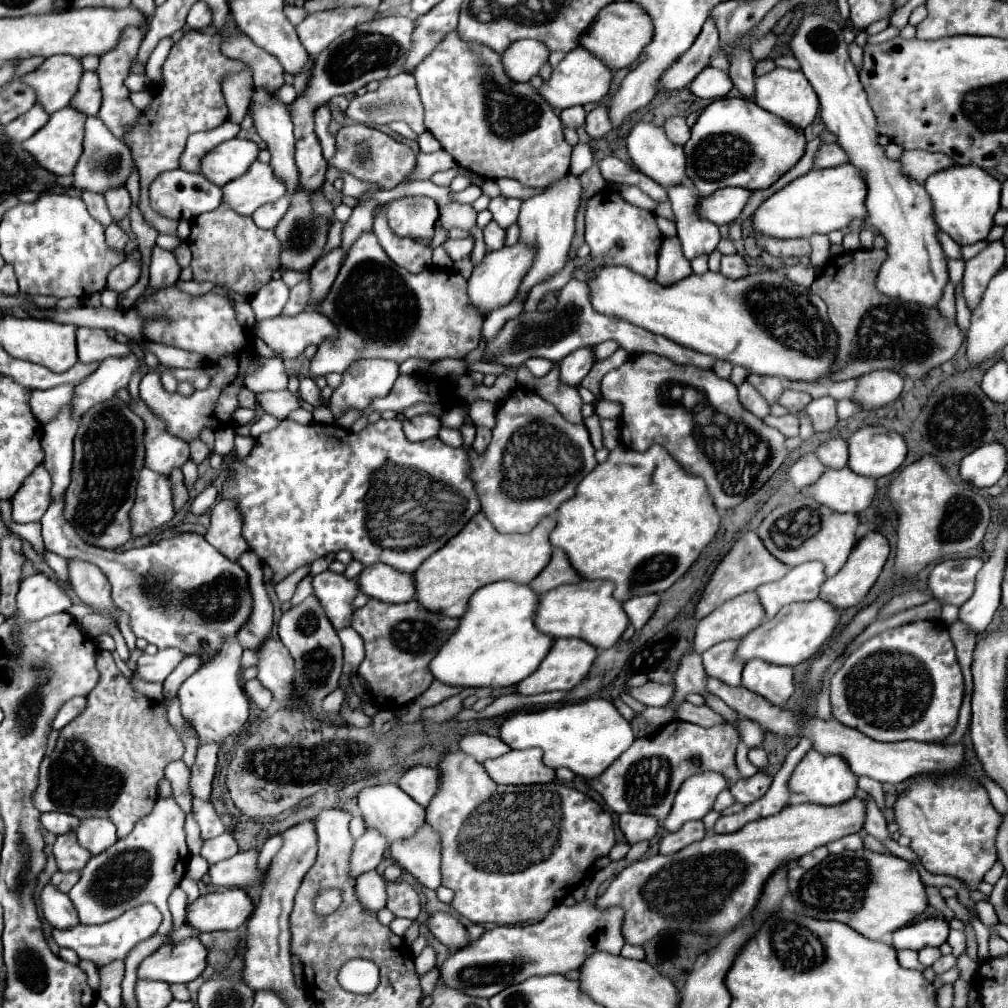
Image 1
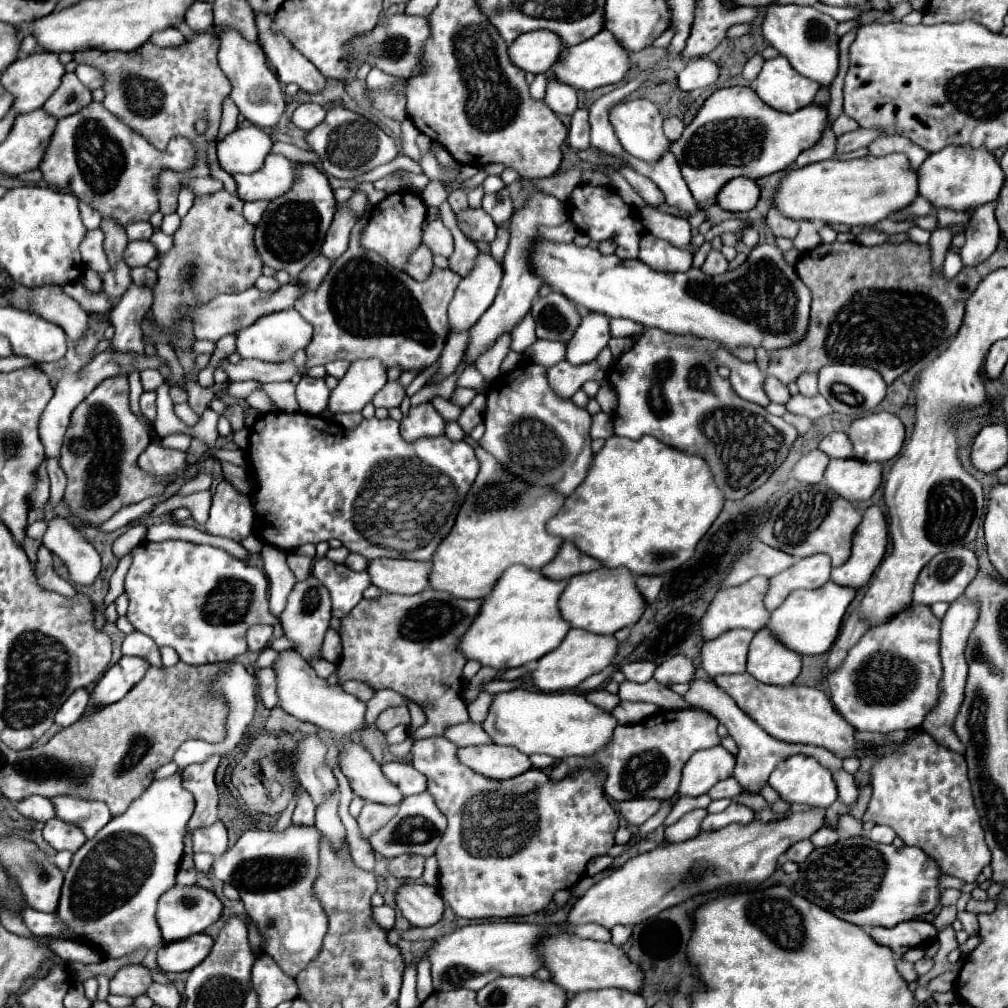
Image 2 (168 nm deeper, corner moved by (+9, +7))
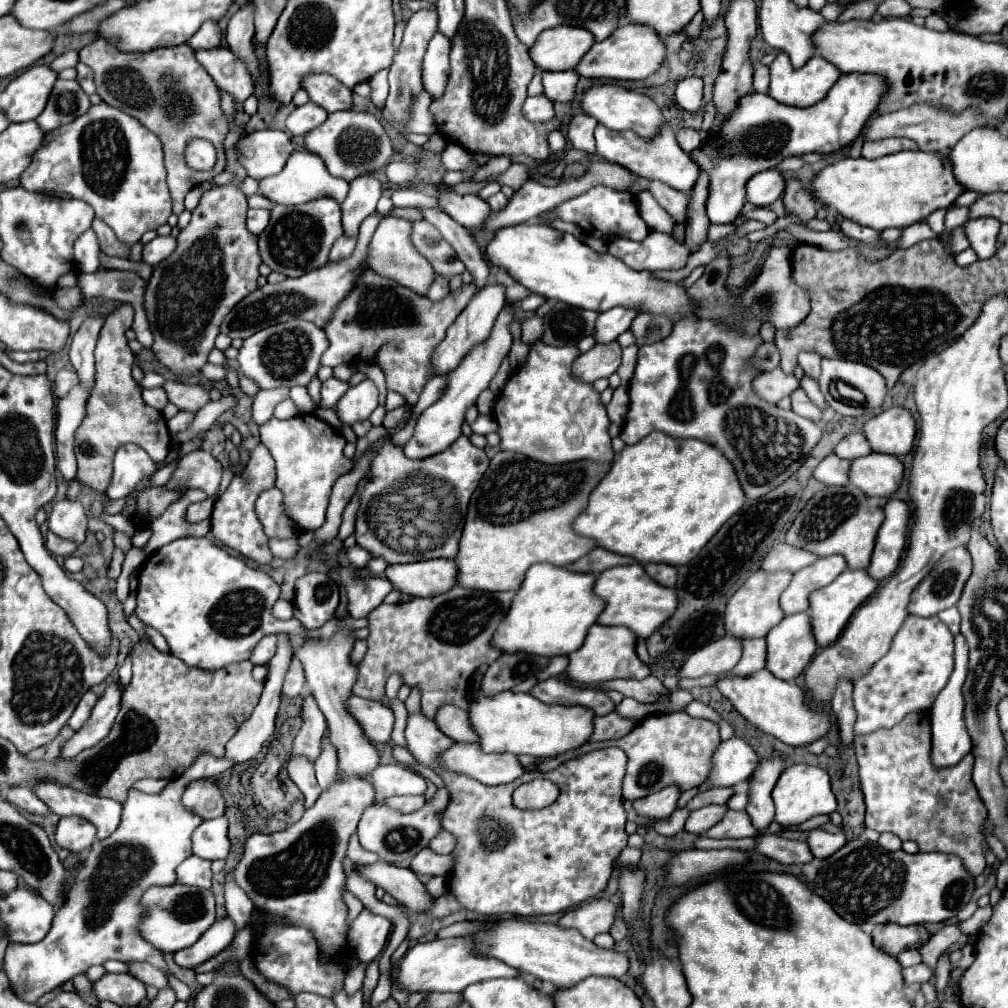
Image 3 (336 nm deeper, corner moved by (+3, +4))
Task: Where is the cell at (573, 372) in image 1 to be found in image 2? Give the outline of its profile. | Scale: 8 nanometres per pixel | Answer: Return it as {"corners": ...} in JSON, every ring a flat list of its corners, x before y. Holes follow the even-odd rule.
{"corners":[[589,312,577,332,573,334,573,338,567,342,567,354,565,360,569,364,585,364,585,362,593,362,597,358,597,354,607,346,609,342,609,318,603,314,593,314]]}

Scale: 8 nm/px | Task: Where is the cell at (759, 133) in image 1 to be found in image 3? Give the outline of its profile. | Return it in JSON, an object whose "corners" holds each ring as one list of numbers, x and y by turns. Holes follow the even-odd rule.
{"corners":[[845,73,823,101,803,109,783,105,763,93,745,95,739,101,739,111,723,127,713,127,713,137,691,153,711,175,711,199,707,199,711,223,733,223,745,205,747,181,765,169,773,169,781,159,801,153,833,153,851,145,887,91,889,83,881,75]]}

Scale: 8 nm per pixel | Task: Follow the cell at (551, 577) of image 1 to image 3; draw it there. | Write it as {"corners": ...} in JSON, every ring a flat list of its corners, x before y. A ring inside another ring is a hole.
{"corners":[[603,547,593,549,589,555,585,555,581,561,577,561,575,565,571,565,573,571,585,571,585,573,595,573,599,575,601,571,609,569,609,567,617,567,617,565,633,565,637,563,633,557,623,557,611,551,605,551]]}

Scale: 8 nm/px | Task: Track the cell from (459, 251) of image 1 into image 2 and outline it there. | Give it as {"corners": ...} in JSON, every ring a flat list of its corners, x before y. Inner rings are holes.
{"corners":[[441,220,429,222,427,230,423,232,423,244,427,244,433,254,441,254,445,258,449,258,453,252,453,236]]}

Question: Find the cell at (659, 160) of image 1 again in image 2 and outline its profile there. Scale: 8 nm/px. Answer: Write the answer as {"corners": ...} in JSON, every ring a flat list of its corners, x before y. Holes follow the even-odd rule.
{"corners":[[627,100,627,102,617,104,611,110,611,122,615,126,615,134,617,134,623,150,643,162,653,164,669,150,671,142,667,140,667,136,663,136,663,130,661,130,663,118,661,118,659,110,655,108,655,104,651,104,649,100]]}

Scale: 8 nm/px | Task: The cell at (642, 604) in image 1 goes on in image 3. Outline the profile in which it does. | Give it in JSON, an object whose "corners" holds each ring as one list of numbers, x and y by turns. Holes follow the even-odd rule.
{"corners":[[647,563,645,565,647,575,651,575,657,583,663,583,665,587,673,587,677,583,677,567,667,563]]}

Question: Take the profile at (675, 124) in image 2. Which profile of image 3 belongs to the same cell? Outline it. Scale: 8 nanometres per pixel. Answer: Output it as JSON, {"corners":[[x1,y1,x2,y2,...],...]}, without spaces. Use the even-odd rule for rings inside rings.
{"corners":[[681,129,677,133,677,141,685,153,691,153,701,147,701,133,695,129]]}

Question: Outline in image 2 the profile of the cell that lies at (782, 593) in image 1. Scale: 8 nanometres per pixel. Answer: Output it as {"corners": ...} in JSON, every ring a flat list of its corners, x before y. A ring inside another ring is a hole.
{"corners":[[813,554,813,556,801,558,791,568,787,568,785,572,781,572,769,580,769,588,767,588,767,594,763,600,765,608,769,612,773,612,773,608,777,608,785,600,785,596,793,590,821,588,821,584,825,584,829,580,829,574,831,574,829,556]]}

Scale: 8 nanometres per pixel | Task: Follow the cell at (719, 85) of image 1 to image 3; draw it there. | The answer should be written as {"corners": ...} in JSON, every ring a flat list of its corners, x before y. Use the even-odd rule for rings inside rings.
{"corners":[[687,77,687,79,679,81,675,97,677,97,677,103,681,109,685,109,689,113,699,111,703,105,703,81,699,77]]}

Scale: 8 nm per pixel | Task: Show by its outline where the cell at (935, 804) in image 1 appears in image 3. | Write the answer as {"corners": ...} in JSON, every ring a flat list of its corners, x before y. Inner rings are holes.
{"corners":[[929,711,909,713,899,725,855,737,861,791,867,803,865,825,879,833,893,833,901,841,915,841,921,851,951,853,963,859,971,875,985,869,985,837,981,833,987,809,971,781,973,757,959,765,937,769,931,759]]}

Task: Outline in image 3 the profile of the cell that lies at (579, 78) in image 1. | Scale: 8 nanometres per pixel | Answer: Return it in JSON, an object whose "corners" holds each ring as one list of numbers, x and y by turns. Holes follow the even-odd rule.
{"corners":[[625,23,619,25,605,41,599,41,587,51,587,55,579,61,575,71,581,77,589,79,647,79,653,75,665,61,665,41,659,33,649,25]]}

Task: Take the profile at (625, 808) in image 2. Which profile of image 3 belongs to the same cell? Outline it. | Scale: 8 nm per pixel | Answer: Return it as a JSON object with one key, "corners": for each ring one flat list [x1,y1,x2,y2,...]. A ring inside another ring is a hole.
{"corners":[[669,785,653,795,637,799,633,805,635,805,635,811,647,819,667,819,675,811,679,795,681,795,681,789,677,785]]}

